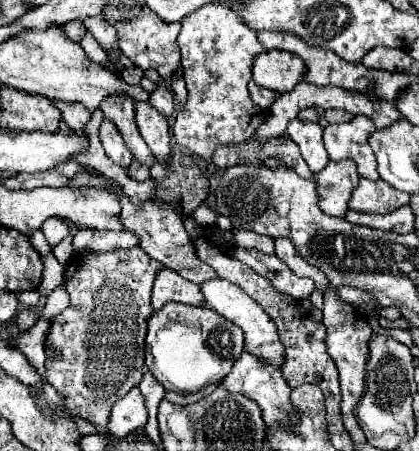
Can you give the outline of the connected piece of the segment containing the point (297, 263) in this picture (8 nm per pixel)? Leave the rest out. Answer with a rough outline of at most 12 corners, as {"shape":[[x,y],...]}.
{"shape":[[274,239],[276,253],[296,275],[312,277],[320,293],[324,273],[298,255],[290,239]]}

